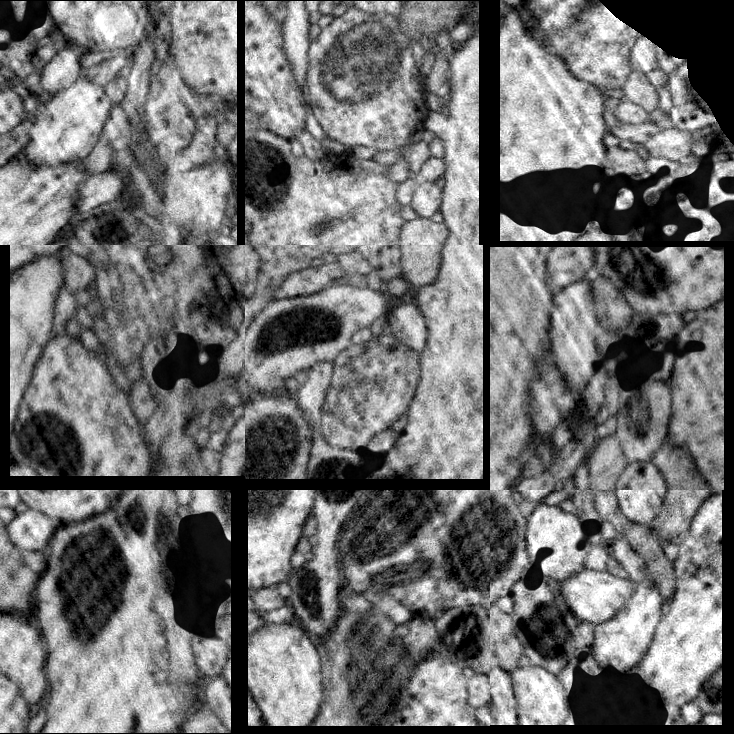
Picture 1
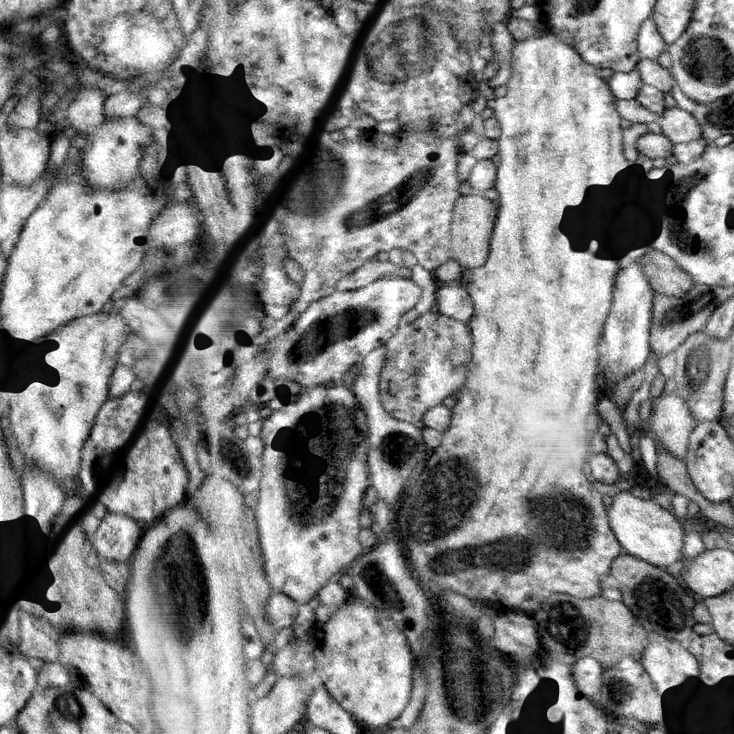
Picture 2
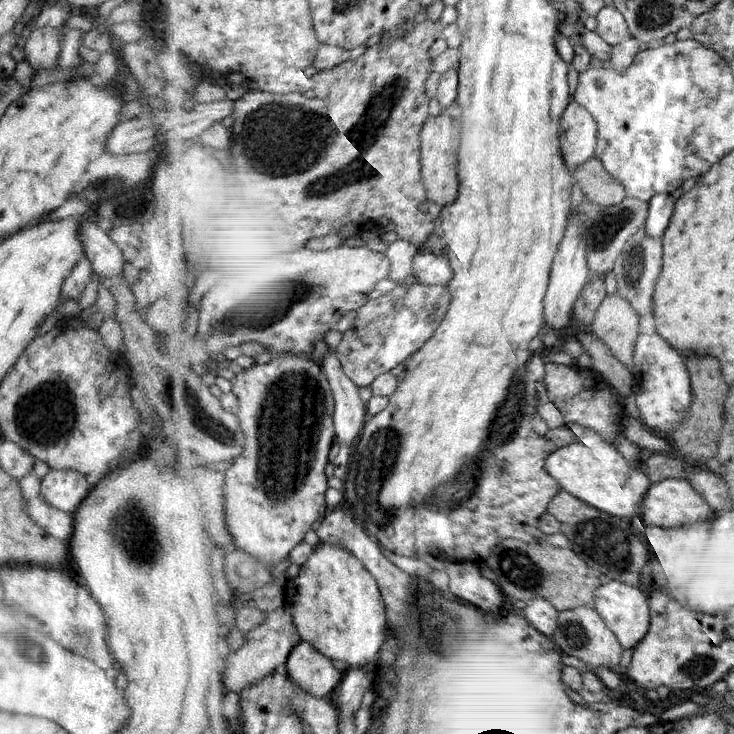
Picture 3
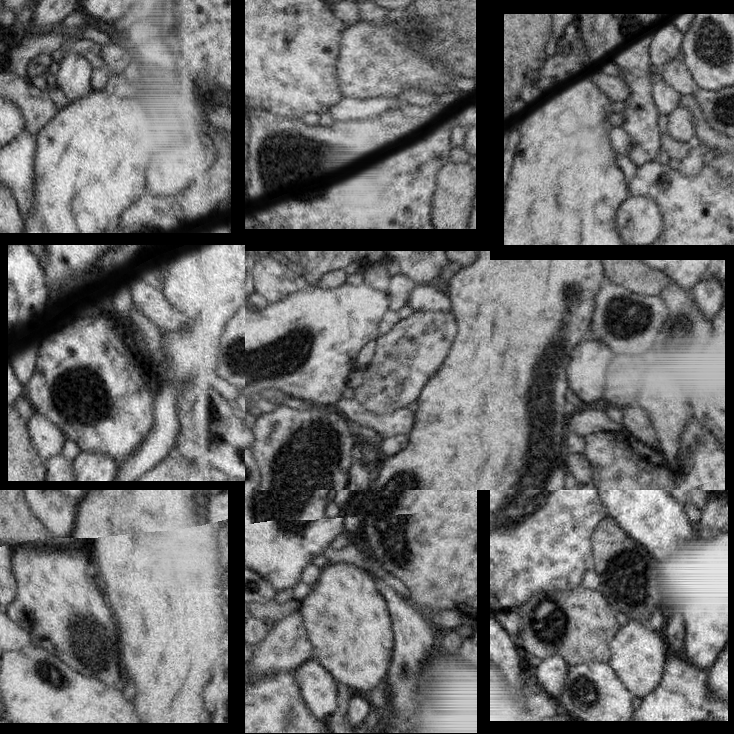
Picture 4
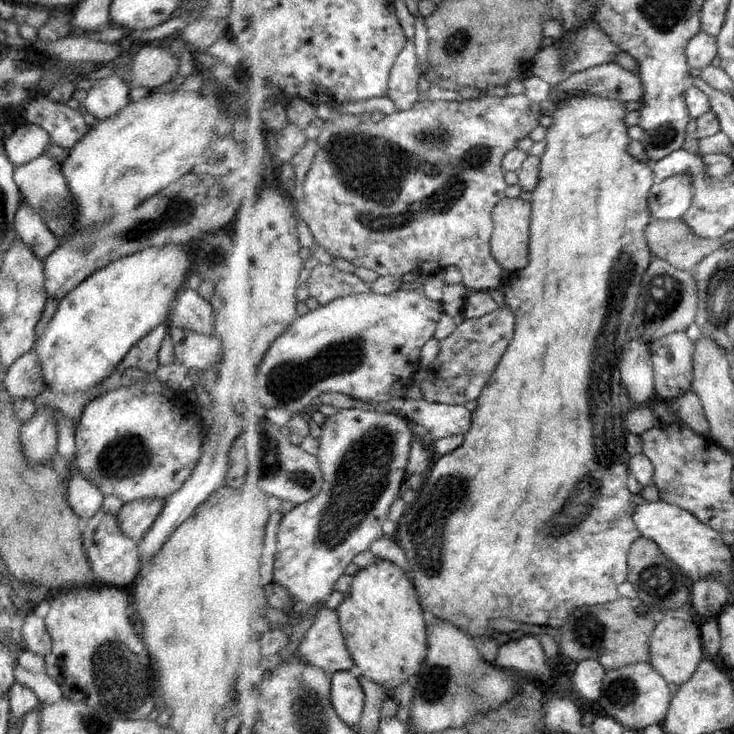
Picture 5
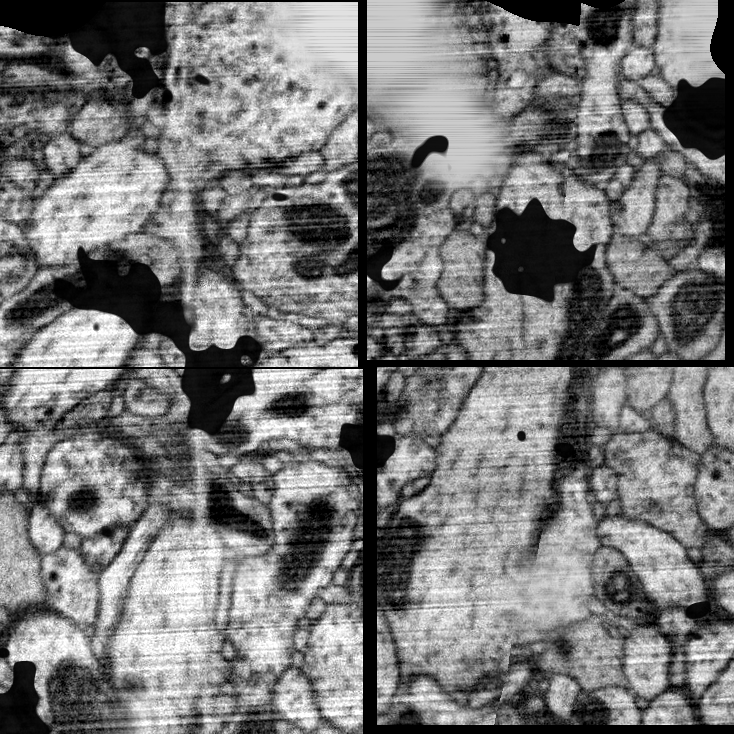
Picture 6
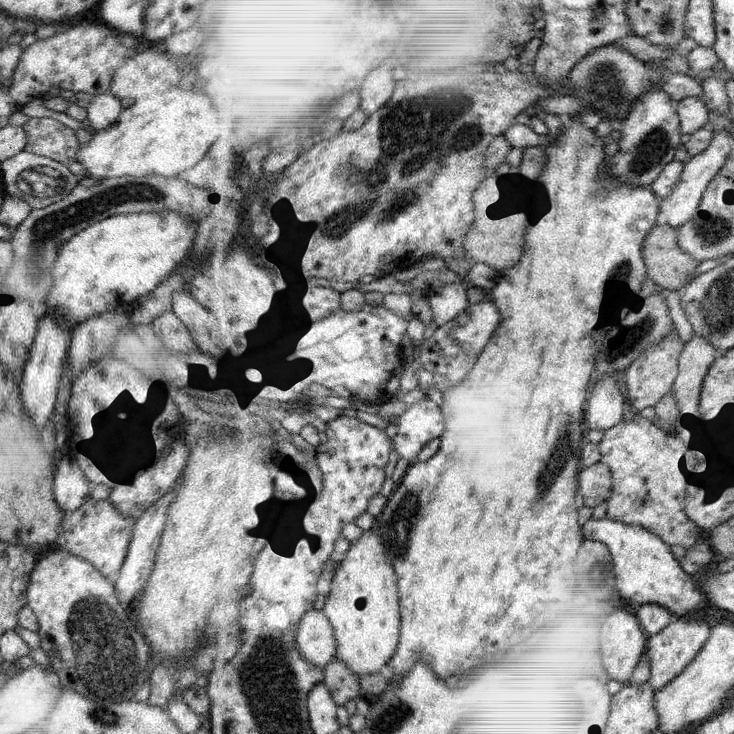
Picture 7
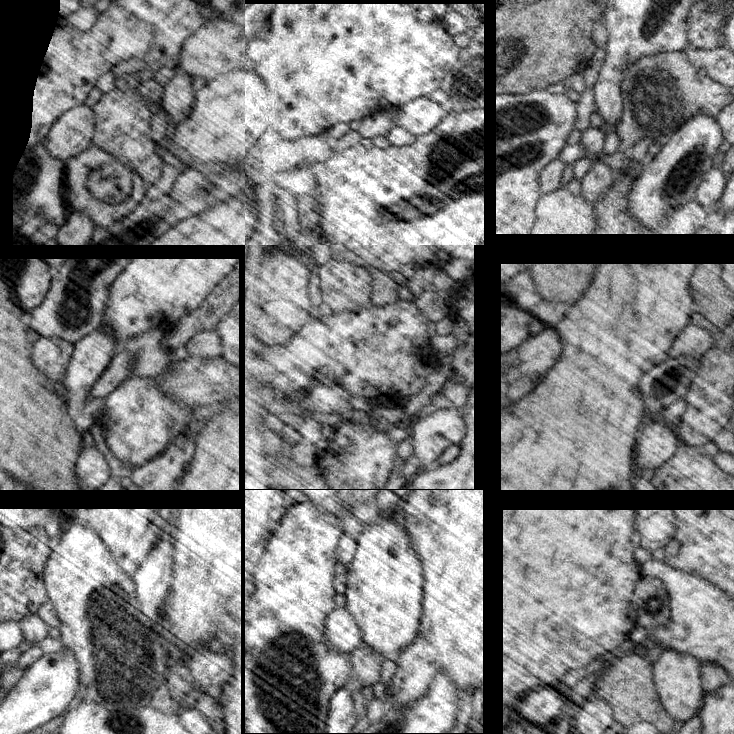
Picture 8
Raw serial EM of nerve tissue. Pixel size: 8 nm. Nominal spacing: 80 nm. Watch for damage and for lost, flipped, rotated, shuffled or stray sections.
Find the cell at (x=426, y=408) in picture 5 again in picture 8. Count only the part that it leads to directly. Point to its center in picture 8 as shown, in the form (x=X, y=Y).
(x=432, y=437)

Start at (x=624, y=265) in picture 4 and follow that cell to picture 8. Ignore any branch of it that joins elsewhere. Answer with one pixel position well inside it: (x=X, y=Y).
(x=716, y=302)

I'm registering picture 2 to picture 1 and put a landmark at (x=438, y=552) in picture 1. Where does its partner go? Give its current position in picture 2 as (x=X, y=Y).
(x=513, y=536)

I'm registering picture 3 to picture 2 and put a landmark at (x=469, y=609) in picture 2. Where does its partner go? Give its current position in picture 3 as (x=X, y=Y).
(x=421, y=555)

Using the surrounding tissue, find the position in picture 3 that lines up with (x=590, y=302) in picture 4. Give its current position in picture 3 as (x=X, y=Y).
(x=566, y=217)

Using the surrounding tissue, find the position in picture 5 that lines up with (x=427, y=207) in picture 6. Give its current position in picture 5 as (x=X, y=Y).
(x=478, y=171)

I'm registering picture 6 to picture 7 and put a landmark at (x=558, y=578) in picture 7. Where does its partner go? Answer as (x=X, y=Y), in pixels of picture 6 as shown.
(x=575, y=583)

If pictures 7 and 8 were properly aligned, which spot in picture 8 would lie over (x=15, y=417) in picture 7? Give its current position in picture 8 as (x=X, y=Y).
(x=46, y=407)

